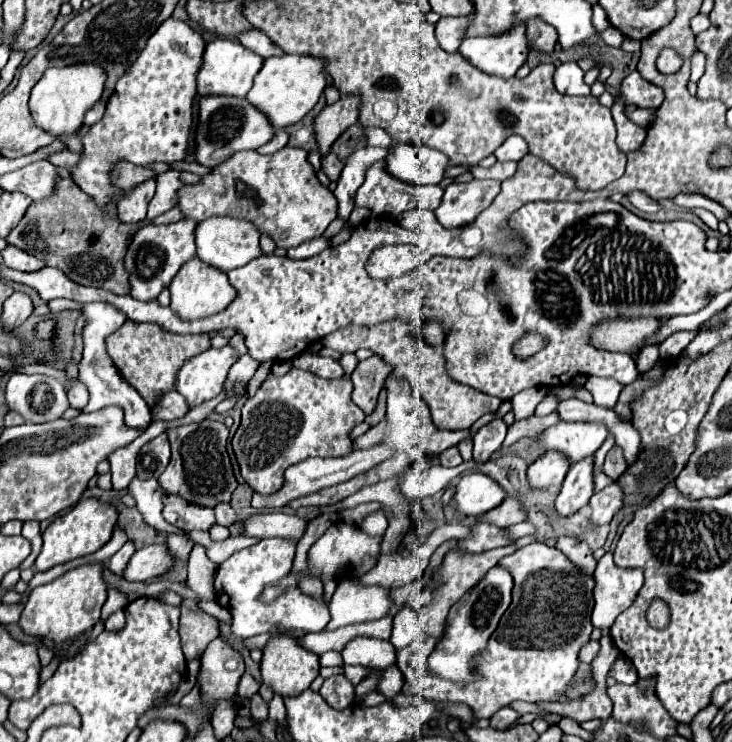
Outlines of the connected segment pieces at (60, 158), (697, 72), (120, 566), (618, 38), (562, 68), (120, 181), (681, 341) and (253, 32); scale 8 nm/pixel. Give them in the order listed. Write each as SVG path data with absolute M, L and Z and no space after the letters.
M63 149L63 151L55 153L55 155L51 155L51 157L49 157L49 161L55 166L61 167L61 169L65 169L65 171L67 171L67 173L65 173L65 175L61 175L61 177L70 178L69 167L73 167L80 158L81 154L73 153L69 151L69 149Z
M695 53L693 61L691 61L691 81L697 83L703 73L705 73L705 55L703 53Z
M127 541L127 543L111 557L111 561L109 561L111 573L115 573L117 577L123 577L123 571L125 571L125 565L129 563L131 553L135 553L135 545L133 545L133 541Z
M609 27L607 31L603 31L601 37L603 37L603 41L605 41L607 45L611 45L611 47L619 47L619 45L623 43L623 35L621 35L617 29L613 29L613 27Z
M561 63L553 73L553 85L561 95L589 95L589 85L583 81L583 71L577 63Z
M123 161L118 163L111 173L111 179L117 187L123 190L129 190L135 185L141 185L145 179L153 179L157 177L155 171L151 169L143 169L143 167L135 167L133 163Z
M698 330L673 333L659 344L660 357L666 359L678 357L686 346L695 338L697 333L699 333Z
M255 27L247 29L247 33L239 33L239 35L237 35L237 41L239 41L243 47L259 53L263 59L283 53L279 45L273 45L273 41L269 41L269 37L267 37L261 29L255 29Z

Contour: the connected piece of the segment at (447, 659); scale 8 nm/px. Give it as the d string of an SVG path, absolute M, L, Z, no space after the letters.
M495 565L469 593L465 593L451 607L449 617L447 617L447 625L445 625L445 635L439 641L437 649L429 657L429 669L435 675L439 675L443 679L457 681L461 685L475 679L475 671L471 667L473 665L471 661L487 645L487 639L497 629L501 615L505 613L505 609L511 603L511 589L513 589L511 573L507 569Z

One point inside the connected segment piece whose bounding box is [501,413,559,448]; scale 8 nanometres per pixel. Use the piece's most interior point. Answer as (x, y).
(531, 427)

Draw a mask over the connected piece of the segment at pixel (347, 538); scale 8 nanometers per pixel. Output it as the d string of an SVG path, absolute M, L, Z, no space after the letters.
M339 521L331 525L323 533L323 537L319 537L315 545L309 549L307 557L309 573L313 573L315 577L321 575L335 577L335 571L347 567L347 563L351 573L367 553L377 557L379 545L381 545L379 537L369 537L359 527L349 527Z

